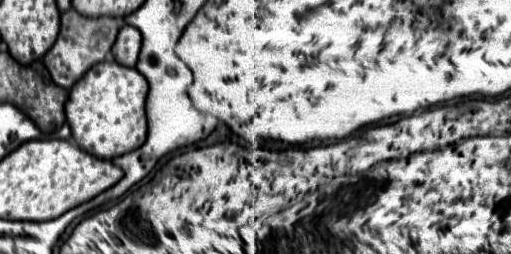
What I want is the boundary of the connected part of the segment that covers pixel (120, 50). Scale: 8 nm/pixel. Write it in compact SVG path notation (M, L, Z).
M124 24L120 28L120 32L118 32L118 38L116 38L116 44L112 48L112 54L114 54L118 64L134 68L136 60L138 60L138 54L140 54L140 46L142 46L140 32L134 26Z

